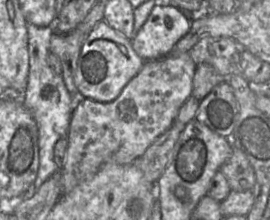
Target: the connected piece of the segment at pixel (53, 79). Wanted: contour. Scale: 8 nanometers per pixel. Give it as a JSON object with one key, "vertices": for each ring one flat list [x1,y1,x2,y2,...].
{"vertices":[[27,23,29,73,23,104,33,115,38,127,39,167,33,184,20,199,30,198,53,173,58,171,53,159,54,146,60,138,67,136,72,112,78,100,68,92,62,75,54,73,48,64,47,58,53,33,54,25,40,27]]}

